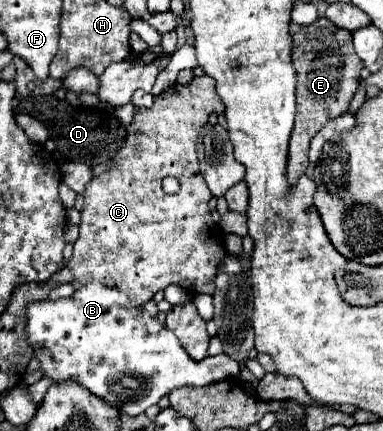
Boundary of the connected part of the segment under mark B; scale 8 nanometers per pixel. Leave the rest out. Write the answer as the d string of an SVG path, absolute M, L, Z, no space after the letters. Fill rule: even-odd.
M86 285L86 289L78 289L78 293L60 301L46 299L46 301L30 303L28 305L28 341L32 343L34 353L42 363L44 375L48 375L54 383L70 377L78 377L82 385L86 385L92 393L98 393L98 397L104 397L104 399L110 397L110 385L120 383L118 379L124 373L136 375L140 379L142 395L138 395L136 391L130 391L130 397L118 399L120 409L130 415L138 415L146 411L150 405L156 405L160 397L168 395L174 387L182 387L182 385L204 387L224 379L236 379L240 373L240 365L224 353L216 357L206 357L204 361L190 359L188 353L184 353L180 341L156 317L148 315L140 307L128 307L126 297L122 297L122 293L118 293L116 289L106 289L106 285Z

